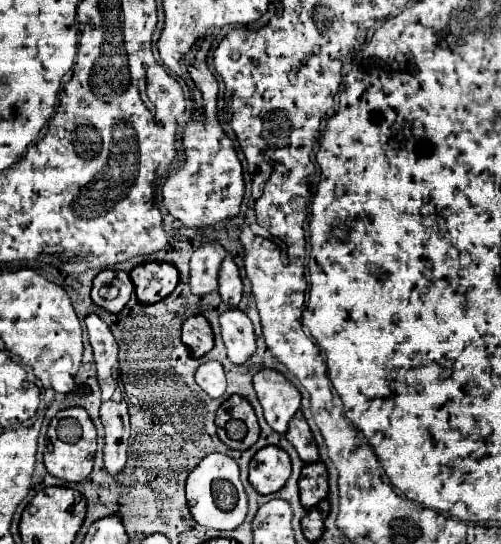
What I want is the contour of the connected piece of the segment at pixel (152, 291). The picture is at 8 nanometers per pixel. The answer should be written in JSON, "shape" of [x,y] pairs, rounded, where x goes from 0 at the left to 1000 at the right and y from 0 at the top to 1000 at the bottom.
{"shape":[[[283,483],[259,498],[271,528],[271,546],[283,561],[315,557],[335,546],[355,524],[355,494],[343,483]]]}

